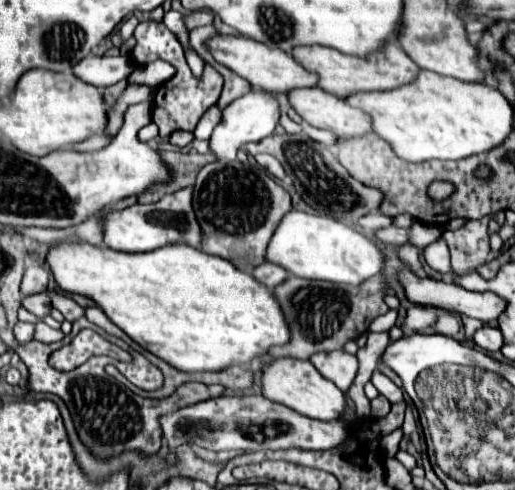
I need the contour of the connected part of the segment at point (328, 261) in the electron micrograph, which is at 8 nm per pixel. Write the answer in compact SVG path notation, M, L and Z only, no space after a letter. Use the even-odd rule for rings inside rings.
M294 209L282 217L276 233L272 235L266 249L266 261L284 267L290 275L302 279L324 279L350 285L358 285L368 277L378 275L384 265L384 257L376 243L362 233L328 215L310 215Z

